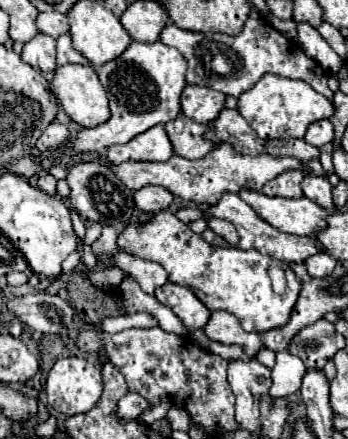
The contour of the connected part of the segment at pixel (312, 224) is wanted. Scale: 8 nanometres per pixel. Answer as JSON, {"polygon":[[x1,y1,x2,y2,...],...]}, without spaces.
{"polygon":[[243,188,239,198,247,202,259,218,267,224,275,226,281,232,297,234,297,236,311,236,327,226,325,218,329,210,317,206,309,198,281,198,281,196,265,196,261,190]]}

